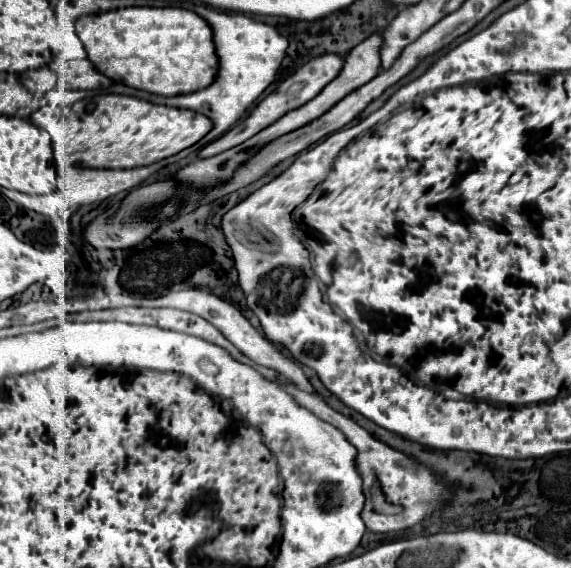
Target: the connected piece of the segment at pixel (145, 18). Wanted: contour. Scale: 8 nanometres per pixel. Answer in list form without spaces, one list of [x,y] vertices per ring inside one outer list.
[[[124,7],[108,13],[84,15],[76,19],[76,33],[94,67],[106,77],[124,85],[158,95],[182,95],[208,87],[218,69],[218,57],[212,43],[212,29],[194,11],[180,7]]]

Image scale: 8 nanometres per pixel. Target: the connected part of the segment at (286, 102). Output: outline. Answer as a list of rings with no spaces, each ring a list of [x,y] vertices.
[[[332,53],[308,61],[308,63],[302,65],[296,73],[292,73],[288,79],[284,79],[282,83],[278,83],[278,87],[276,87],[266,99],[262,99],[262,101],[252,109],[252,113],[250,113],[244,121],[240,121],[238,125],[234,125],[230,131],[226,131],[226,133],[224,133],[222,137],[218,137],[216,141],[208,143],[208,145],[198,153],[198,157],[204,159],[204,157],[214,157],[214,155],[218,155],[218,153],[222,153],[222,151],[228,151],[228,149],[240,145],[242,141],[250,139],[252,135],[256,135],[256,133],[262,131],[264,127],[268,127],[268,125],[272,125],[274,121],[278,121],[278,119],[280,119],[282,115],[286,115],[288,111],[302,107],[306,101],[314,99],[314,97],[316,97],[316,95],[318,95],[318,93],[320,93],[332,79],[338,77],[342,65],[344,65],[342,59],[340,59],[338,55],[332,55]]]

